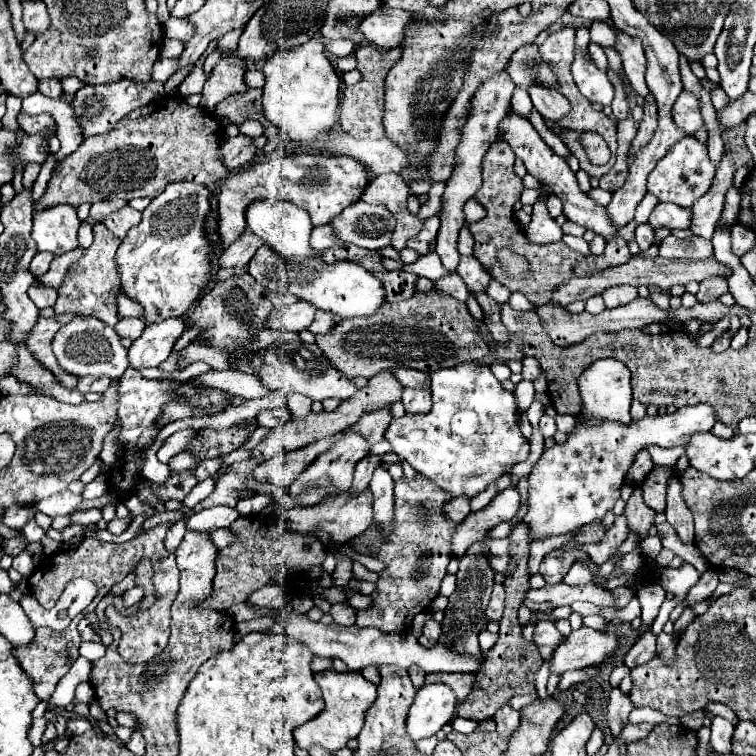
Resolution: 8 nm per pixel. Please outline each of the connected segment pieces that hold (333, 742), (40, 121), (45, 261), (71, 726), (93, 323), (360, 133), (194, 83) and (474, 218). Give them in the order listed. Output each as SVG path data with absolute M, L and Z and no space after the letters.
M334 670L316 674L316 682L322 690L326 708L314 720L298 726L294 730L294 740L296 740L298 748L302 748L302 750L310 750L312 746L322 746L324 750L334 754L336 750L344 748L348 744L348 740L356 738L358 732L362 730L364 714L376 700L376 686L372 682L368 682L360 672L338 674Z
M18 114L18 124L24 128L28 134L44 134L44 140L48 148L56 154L60 150L60 140L56 136L56 122L50 114L38 114L38 116L28 116L28 114Z
M38 252L38 254L32 258L32 262L30 262L30 272L32 272L36 278L44 276L44 274L48 272L52 260L54 260L54 254L50 254L50 252Z
M68 720L68 724L66 724L66 738L84 734L84 732L88 732L90 728L92 728L92 726L90 726L88 720Z
M76 316L70 320L52 340L52 352L58 360L58 366L72 374L72 376L106 376L106 378L120 378L128 368L126 348L122 346L120 336L114 332L112 326L104 324L94 316Z
M364 42L354 52L358 70L362 74L362 80L354 86L346 86L340 106L340 126L344 132L348 132L354 138L366 138L372 134L384 134L384 80L388 70L396 64L396 60L402 58L402 46L396 46L392 50L380 50L372 42Z
M217 40L210 42L206 52L201 56L199 61L194 65L191 71L186 75L184 80L178 86L178 91L183 97L188 95L200 93L207 80L206 75L203 71L203 62L205 61L208 54L216 49Z
M470 198L466 204L464 204L464 218L466 218L466 224L472 224L472 222L478 222L480 218L484 218L484 208L474 200Z

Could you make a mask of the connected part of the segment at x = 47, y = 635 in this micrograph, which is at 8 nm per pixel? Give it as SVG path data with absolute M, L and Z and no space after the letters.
M70 628L66 632L52 632L52 630L36 630L34 638L30 644L22 644L22 646L12 646L12 654L16 656L20 668L30 676L32 686L34 686L34 694L38 696L40 702L48 702L54 694L54 688L58 684L58 680L68 674L68 670L72 668L72 664L78 658L78 646L82 644L82 638L78 634L78 630Z

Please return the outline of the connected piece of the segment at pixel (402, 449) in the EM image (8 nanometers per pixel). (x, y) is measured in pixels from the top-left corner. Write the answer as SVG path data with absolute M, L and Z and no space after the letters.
M466 362L464 366L436 370L432 374L432 388L436 388L436 398L432 410L424 416L402 416L394 418L384 432L384 440L390 442L394 454L404 458L412 468L426 474L440 488L450 492L452 496L476 496L490 482L498 480L504 472L516 462L524 462L528 458L528 440L522 436L518 428L518 406L516 396L510 390L500 386L500 380L494 376L490 366L480 366L478 362Z

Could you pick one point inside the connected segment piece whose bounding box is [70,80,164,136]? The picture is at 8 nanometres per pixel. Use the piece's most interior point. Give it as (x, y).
(98, 108)

